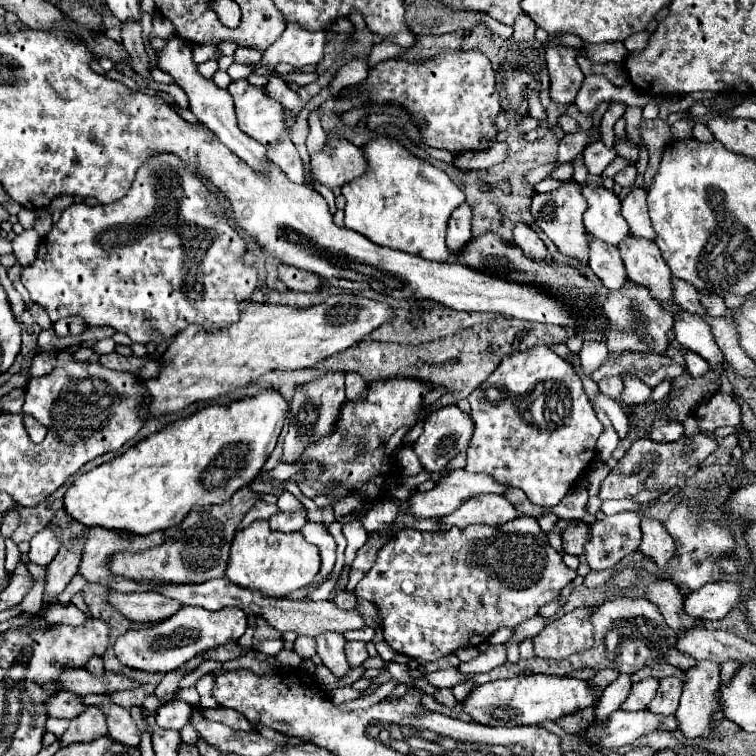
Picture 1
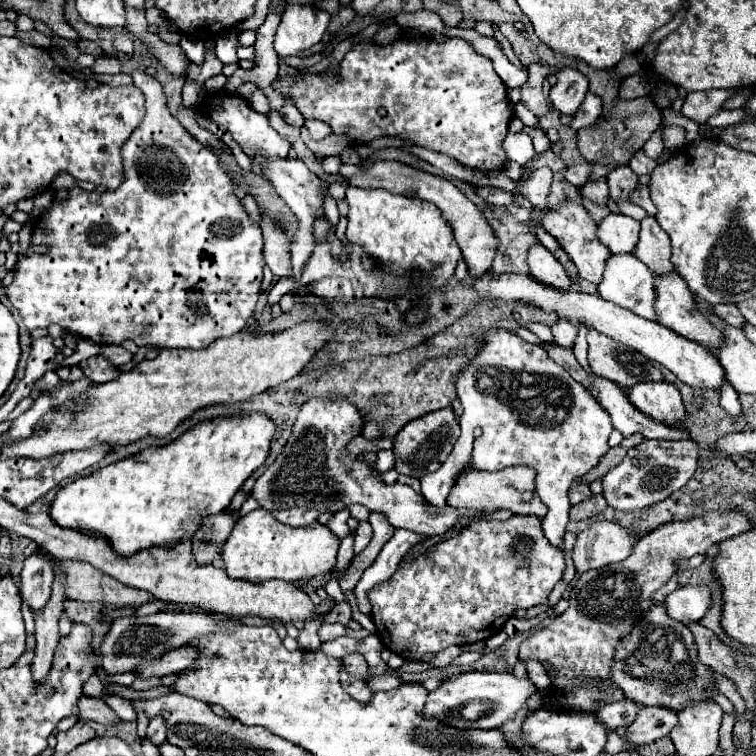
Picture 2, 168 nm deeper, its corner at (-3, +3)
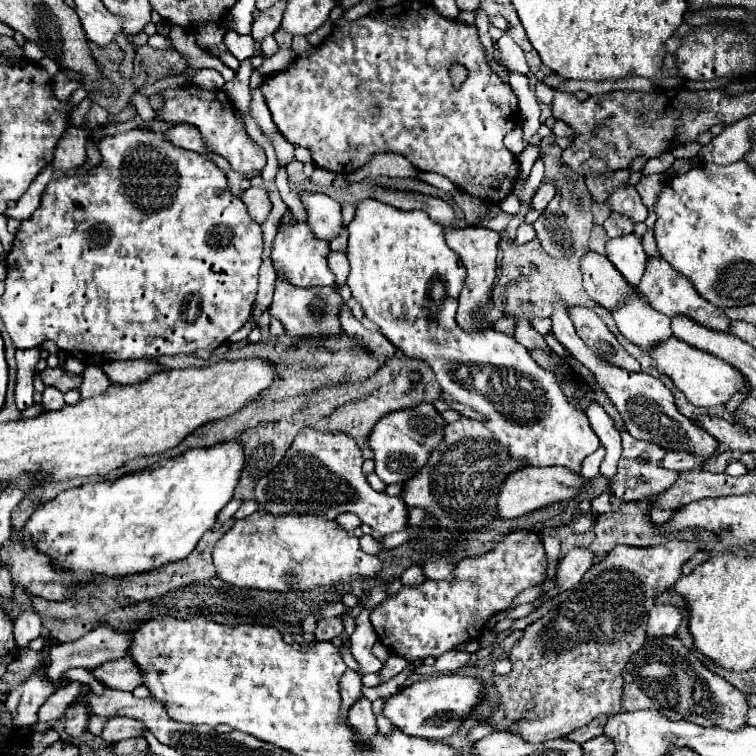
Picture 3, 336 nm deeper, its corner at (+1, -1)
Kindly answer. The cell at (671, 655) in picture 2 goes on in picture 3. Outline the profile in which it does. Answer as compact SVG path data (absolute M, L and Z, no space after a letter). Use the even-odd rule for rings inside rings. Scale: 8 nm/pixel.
M656 637L646 639L640 653L630 657L626 669L622 671L624 711L636 709L658 709L670 721L690 719L700 727L722 727L728 731L740 729L746 725L748 703L744 693L730 685L720 675L712 673L694 653L684 647L684 643L674 637Z

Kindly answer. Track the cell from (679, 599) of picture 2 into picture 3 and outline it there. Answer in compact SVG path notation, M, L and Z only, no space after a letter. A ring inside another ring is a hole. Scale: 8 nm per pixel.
M662 603L662 605L654 605L654 609L648 615L648 627L646 633L648 637L662 637L662 635L674 635L680 627L684 619L684 609L670 605L670 603Z

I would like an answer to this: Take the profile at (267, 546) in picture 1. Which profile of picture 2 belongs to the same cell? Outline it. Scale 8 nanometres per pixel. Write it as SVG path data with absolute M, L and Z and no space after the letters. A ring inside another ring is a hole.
M258 507L240 517L222 547L222 561L228 577L250 583L264 583L268 579L296 581L332 571L336 565L340 539L322 523L314 521L306 527L290 527L276 521L270 511Z

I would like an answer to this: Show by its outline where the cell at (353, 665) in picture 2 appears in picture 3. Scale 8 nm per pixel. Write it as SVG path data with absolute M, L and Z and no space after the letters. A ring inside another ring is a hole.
M348 669L342 675L342 679L340 679L340 695L342 695L342 713L340 713L340 717L346 719L348 709L352 707L352 703L362 697L362 681L360 681L360 675L356 671Z

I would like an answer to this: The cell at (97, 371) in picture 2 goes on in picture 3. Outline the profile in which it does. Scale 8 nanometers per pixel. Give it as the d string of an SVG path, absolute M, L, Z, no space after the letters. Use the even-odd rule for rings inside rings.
M46 367L42 371L42 379L44 379L44 385L54 385L62 393L72 391L72 389L80 389L80 385L82 385L82 375L70 373L70 371L62 369L62 367L56 367L56 369Z

